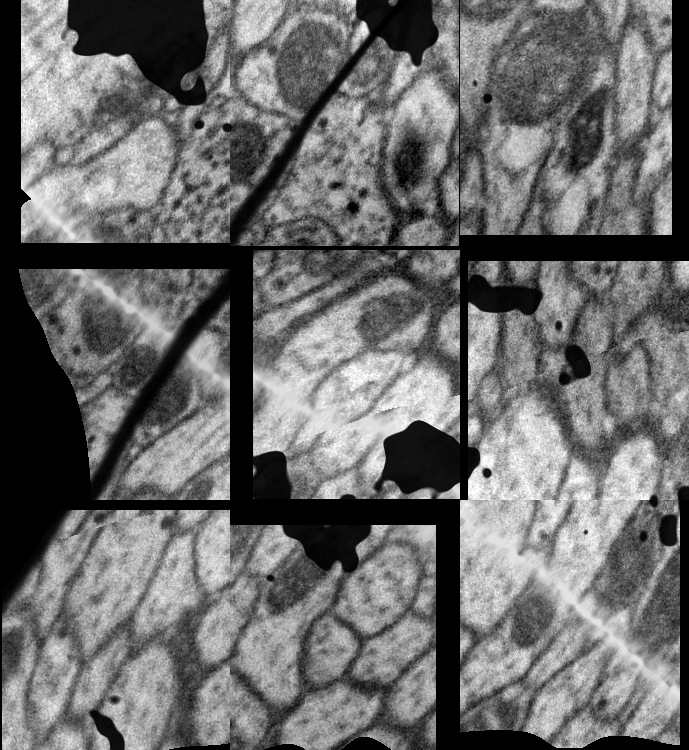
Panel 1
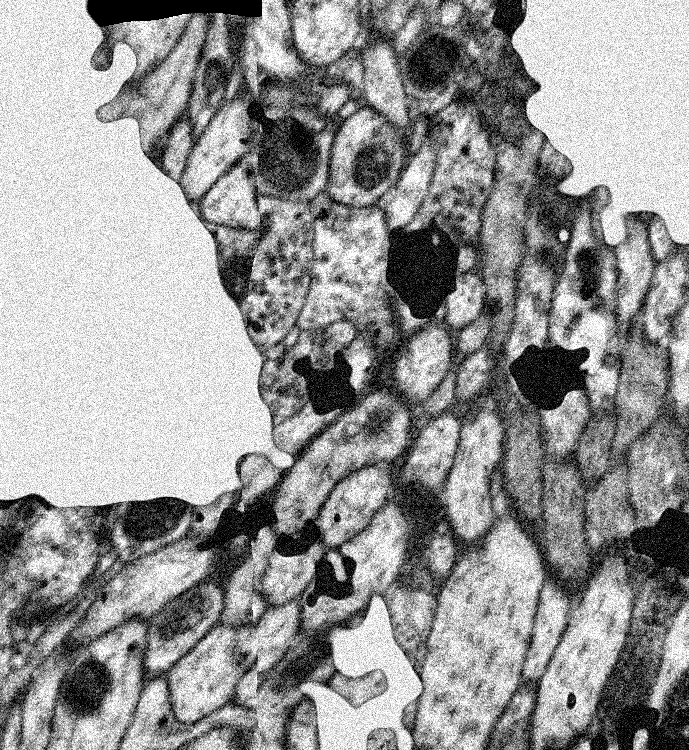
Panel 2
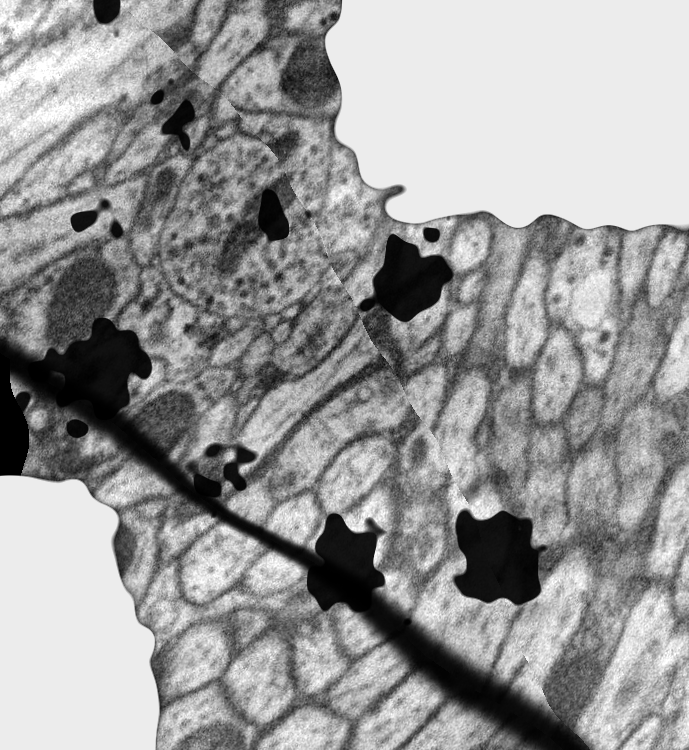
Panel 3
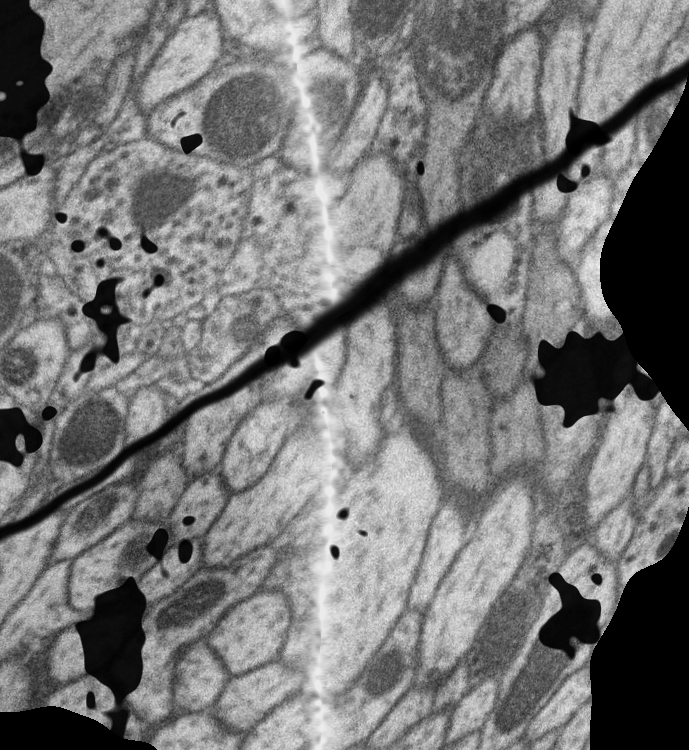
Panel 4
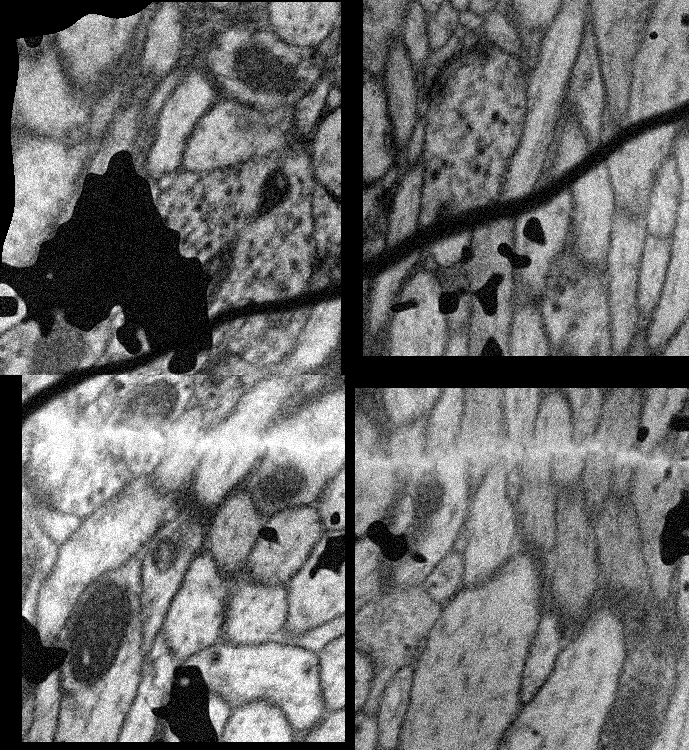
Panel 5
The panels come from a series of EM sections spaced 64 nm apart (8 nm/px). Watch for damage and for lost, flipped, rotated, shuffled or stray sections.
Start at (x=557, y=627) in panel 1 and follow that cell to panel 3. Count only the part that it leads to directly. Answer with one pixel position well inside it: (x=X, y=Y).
(x=459, y=727)

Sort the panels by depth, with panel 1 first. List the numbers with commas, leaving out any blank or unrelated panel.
1, 4, 2, 3, 5

